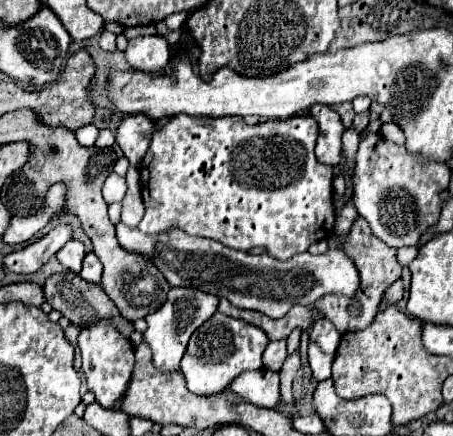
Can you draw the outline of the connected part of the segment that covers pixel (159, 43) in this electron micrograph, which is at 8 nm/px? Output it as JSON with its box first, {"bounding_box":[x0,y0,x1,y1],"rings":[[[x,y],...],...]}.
{"bounding_box":[125,37,169,73],"rings":[[[135,37],[125,49],[129,65],[143,73],[161,73],[169,63],[169,45],[163,37]]]}

